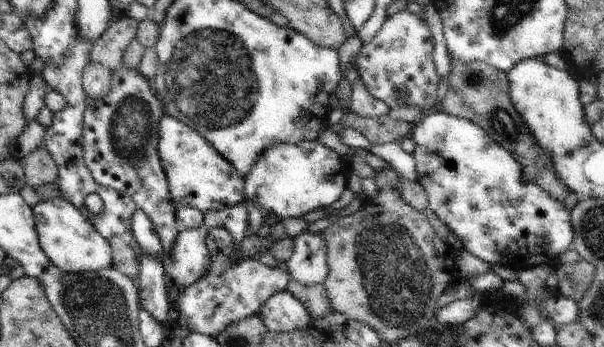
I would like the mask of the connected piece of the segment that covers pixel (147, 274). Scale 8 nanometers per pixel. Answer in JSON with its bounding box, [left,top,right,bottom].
[136,254,172,324]

